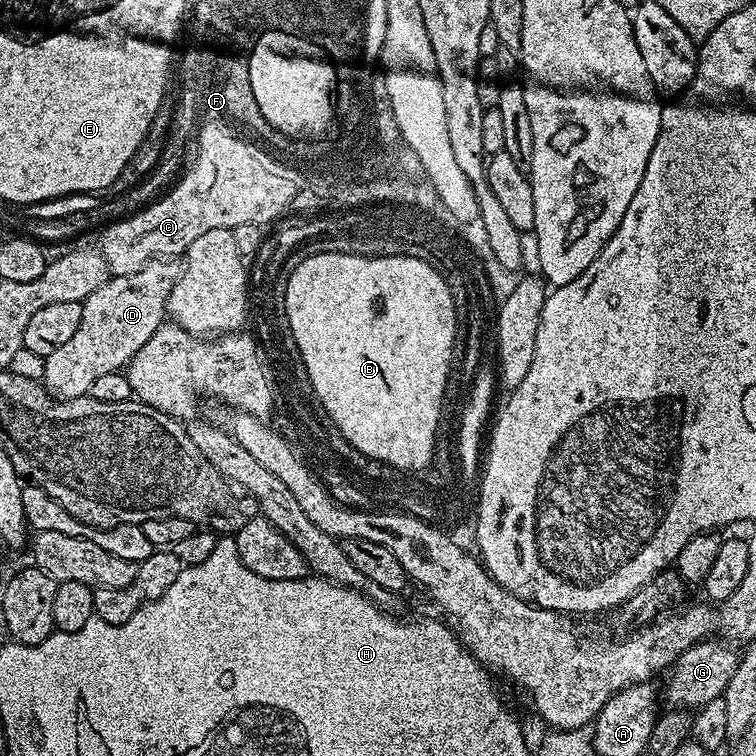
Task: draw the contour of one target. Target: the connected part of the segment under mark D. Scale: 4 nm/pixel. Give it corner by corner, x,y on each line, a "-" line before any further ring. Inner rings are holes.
161,258
159,260
153,260
151,264
148,264
141,270
141,272
135,272
134,274
126,274
125,276
112,276
106,281
98,290
94,290
94,294
90,294
82,302
82,323
78,325
78,331
70,337
69,340
62,346
58,346
58,350
54,350
54,354
44,357
44,379
42,381
45,388
48,389
50,395
57,400
73,400
79,396
89,395
94,386
94,382
98,382
98,378
102,378
102,374
110,374
111,372
121,371
131,360
134,358
134,354
138,354
138,350
142,350
142,346
146,346
146,342
150,342
150,338
153,334
160,329
160,325
165,323
166,313
168,310
168,299
170,294
174,290
176,285
176,279
180,276
180,268
177,267
171,259

